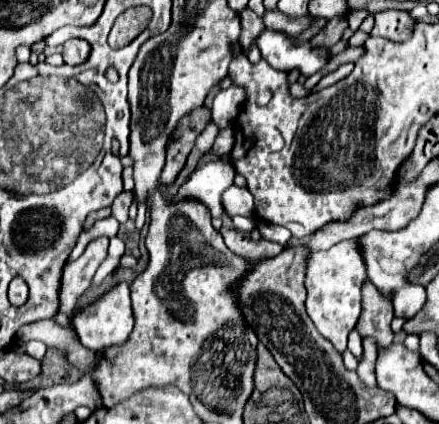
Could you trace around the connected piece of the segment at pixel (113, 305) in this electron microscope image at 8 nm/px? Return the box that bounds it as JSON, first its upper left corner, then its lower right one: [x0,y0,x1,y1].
[74,282,132,348]

